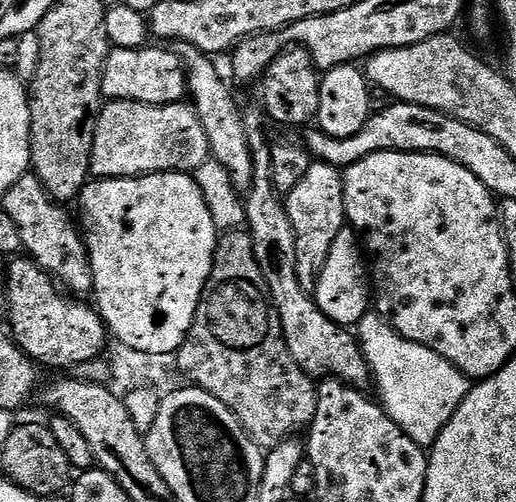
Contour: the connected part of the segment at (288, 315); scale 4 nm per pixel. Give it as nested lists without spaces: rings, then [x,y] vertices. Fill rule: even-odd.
[[[248,108],[243,114],[245,135],[249,139],[249,151],[251,152],[251,162],[255,172],[253,183],[245,193],[246,224],[249,226],[251,242],[253,243],[253,255],[257,255],[257,263],[261,267],[261,275],[265,275],[265,283],[271,292],[271,301],[275,304],[277,312],[279,312],[281,327],[285,335],[285,343],[289,347],[295,362],[307,372],[308,377],[312,379],[334,379],[343,381],[355,389],[370,390],[373,385],[371,368],[367,365],[363,348],[359,345],[356,334],[350,328],[338,325],[333,319],[329,319],[329,315],[325,315],[325,311],[321,311],[321,307],[315,301],[314,296],[305,292],[297,279],[297,251],[295,250],[293,223],[287,214],[284,198],[273,187],[273,179],[271,178],[271,147],[269,137],[263,134],[263,121],[265,122],[265,117],[258,108],[256,109],[250,110]]]

